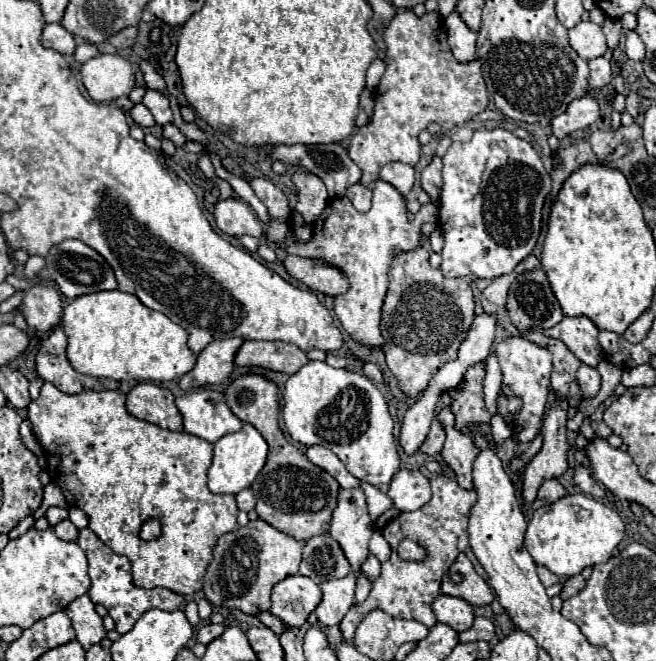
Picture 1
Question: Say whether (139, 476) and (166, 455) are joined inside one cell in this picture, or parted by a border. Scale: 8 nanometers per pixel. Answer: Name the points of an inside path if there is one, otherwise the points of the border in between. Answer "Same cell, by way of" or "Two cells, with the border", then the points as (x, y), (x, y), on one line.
Same cell, by way of (139, 465)

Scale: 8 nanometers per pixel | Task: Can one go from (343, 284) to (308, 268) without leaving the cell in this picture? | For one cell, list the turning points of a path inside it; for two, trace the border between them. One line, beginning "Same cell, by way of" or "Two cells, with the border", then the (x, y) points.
Same cell, by way of (326, 275)

